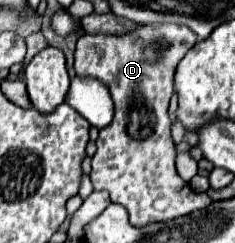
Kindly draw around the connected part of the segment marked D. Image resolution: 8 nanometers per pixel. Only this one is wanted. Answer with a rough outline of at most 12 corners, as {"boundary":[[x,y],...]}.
{"boundary":[[178,24],[86,34],[76,76],[116,106],[94,190],[132,226],[202,210],[176,172],[168,106],[194,42]]}

